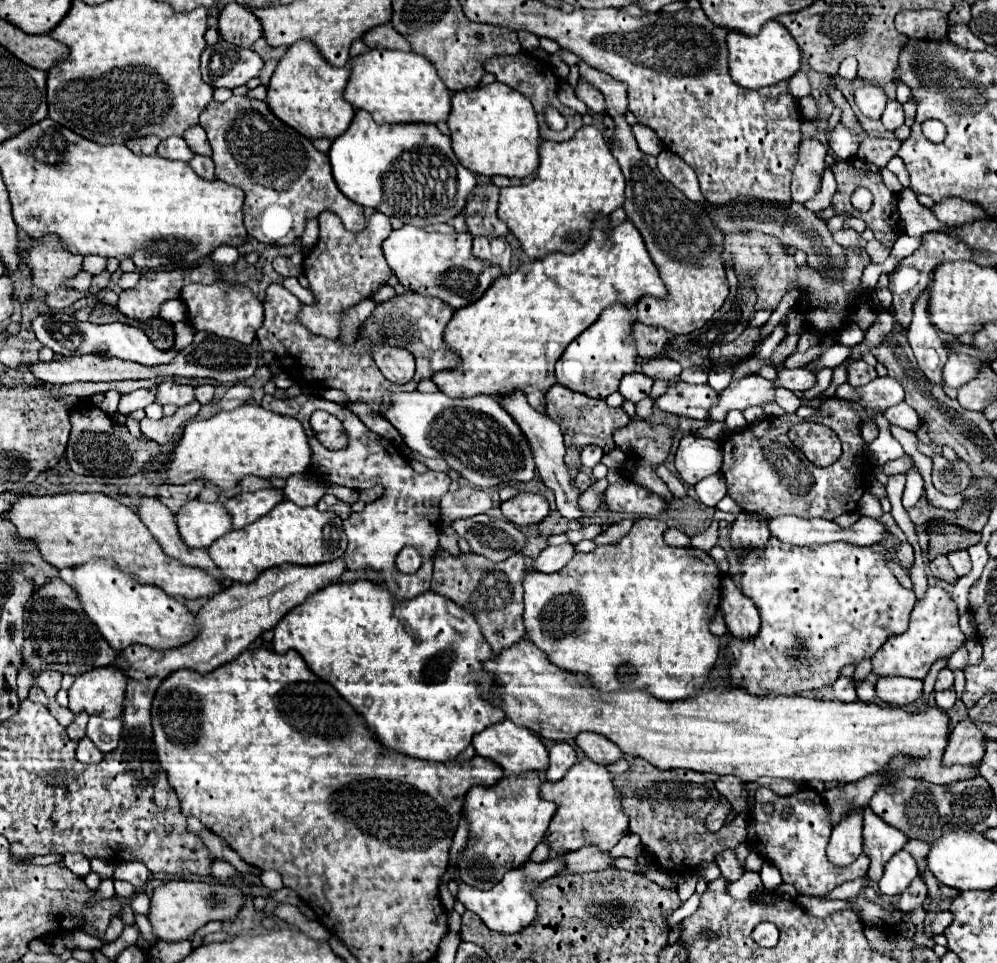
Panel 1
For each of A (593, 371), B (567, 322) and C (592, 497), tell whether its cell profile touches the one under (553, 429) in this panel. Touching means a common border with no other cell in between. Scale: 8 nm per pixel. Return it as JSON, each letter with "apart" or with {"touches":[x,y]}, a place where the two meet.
{"A":"apart","B":{"touches":[525,396]},"C":{"touches":[578,506]}}

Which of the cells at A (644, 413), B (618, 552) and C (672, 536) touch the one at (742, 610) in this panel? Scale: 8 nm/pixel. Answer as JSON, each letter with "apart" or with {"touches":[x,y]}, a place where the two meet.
{"A":"apart","B":{"touches":[721,593]},"C":"apart"}

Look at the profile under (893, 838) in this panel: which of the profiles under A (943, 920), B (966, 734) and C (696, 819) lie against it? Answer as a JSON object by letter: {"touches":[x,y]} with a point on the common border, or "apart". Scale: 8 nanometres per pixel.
{"A":"apart","B":"apart","C":"apart"}

